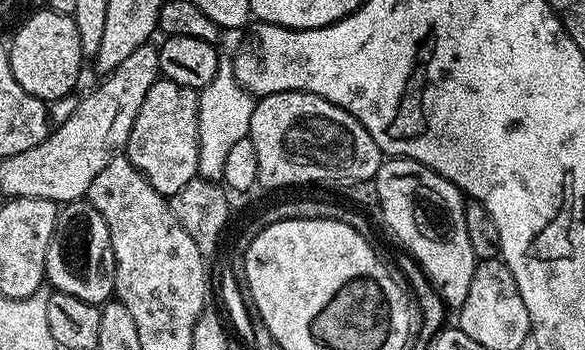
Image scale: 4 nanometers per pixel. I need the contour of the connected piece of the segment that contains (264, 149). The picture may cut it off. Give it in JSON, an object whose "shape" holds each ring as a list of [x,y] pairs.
{"shape":[[[290,90],[276,94],[262,95],[253,108],[251,133],[253,148],[257,152],[257,176],[263,183],[276,186],[276,183],[297,182],[306,178],[322,178],[329,184],[343,181],[374,179],[379,165],[385,161],[385,155],[369,136],[369,132],[349,112],[337,104],[325,100],[306,90]]]}

